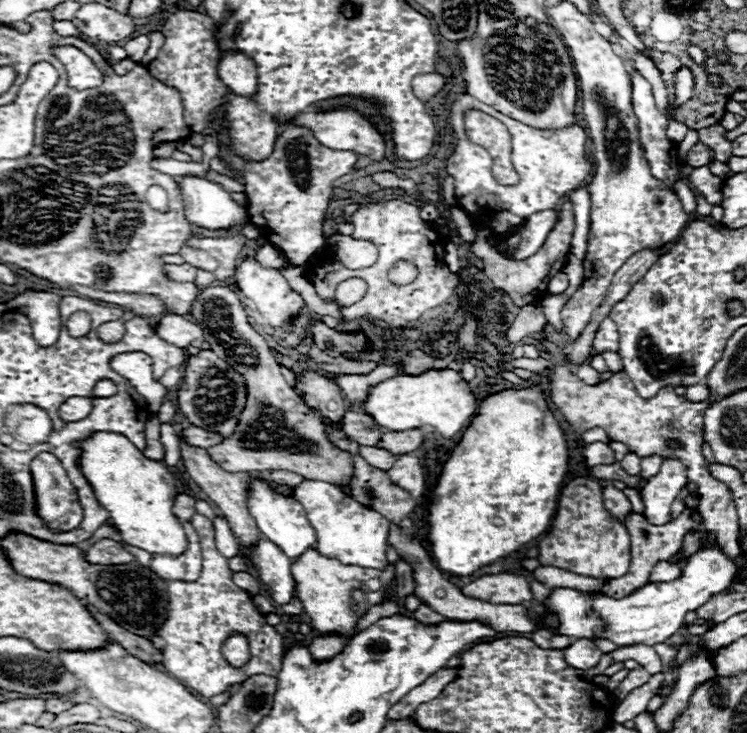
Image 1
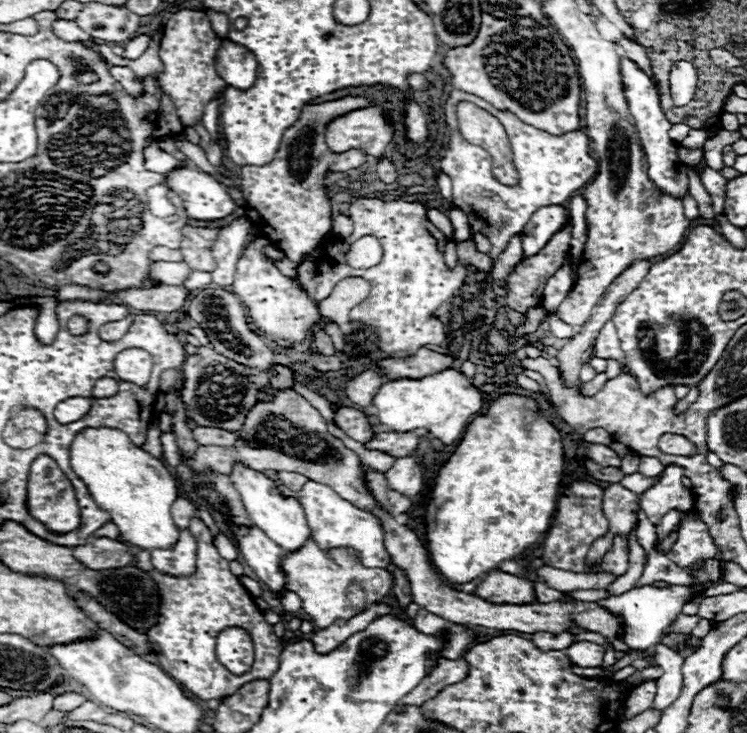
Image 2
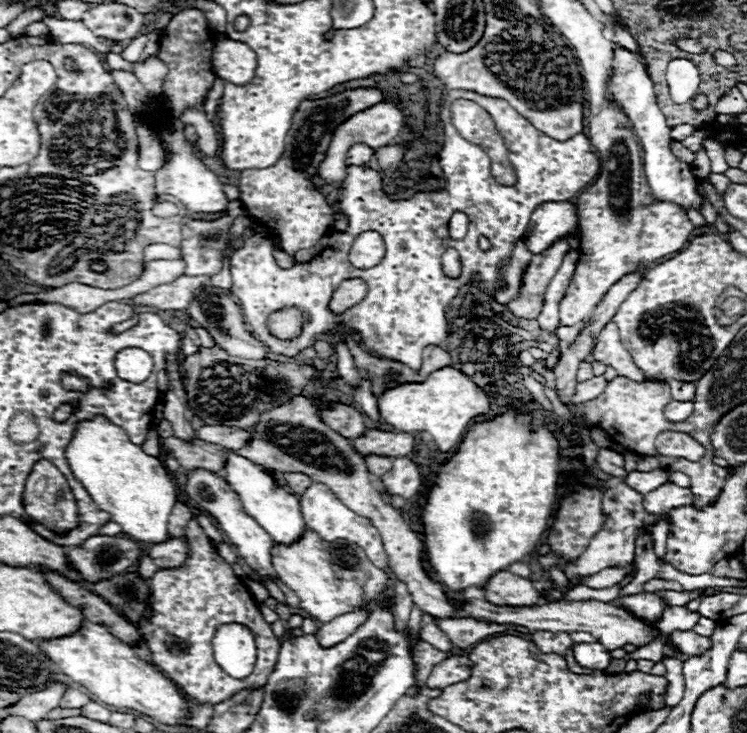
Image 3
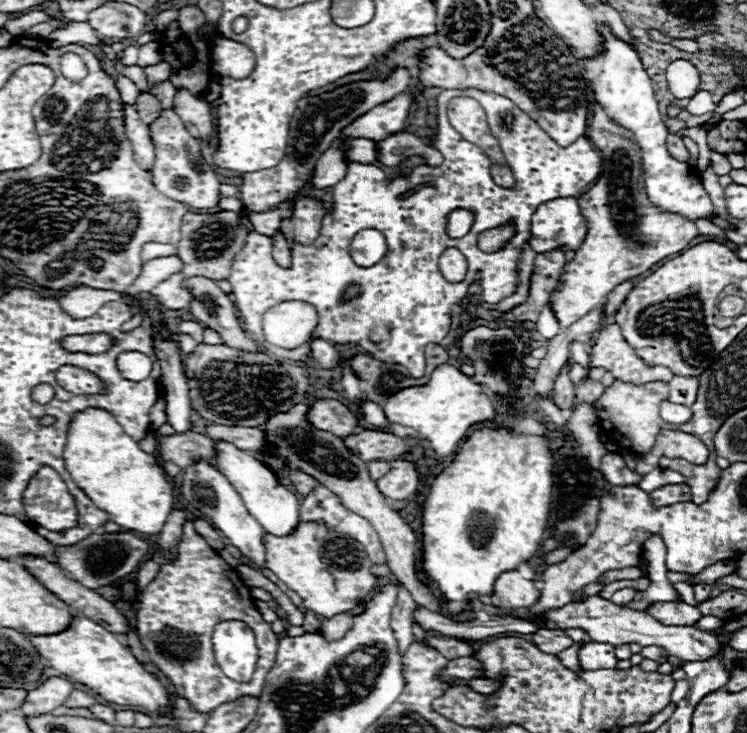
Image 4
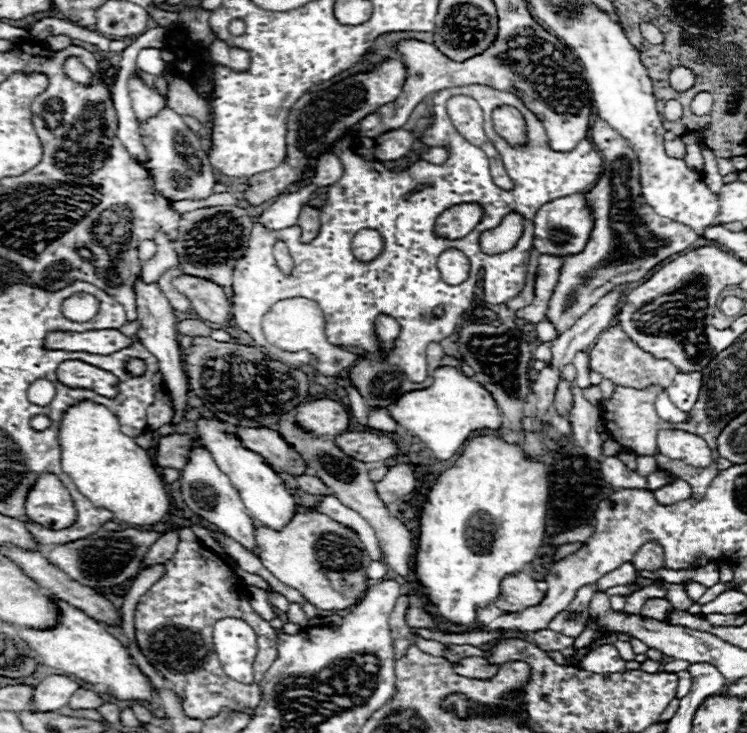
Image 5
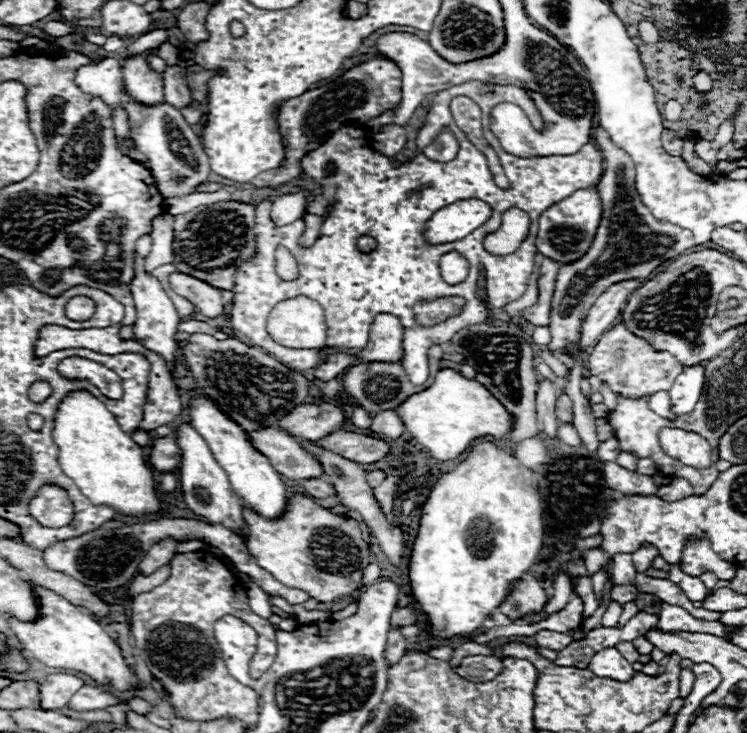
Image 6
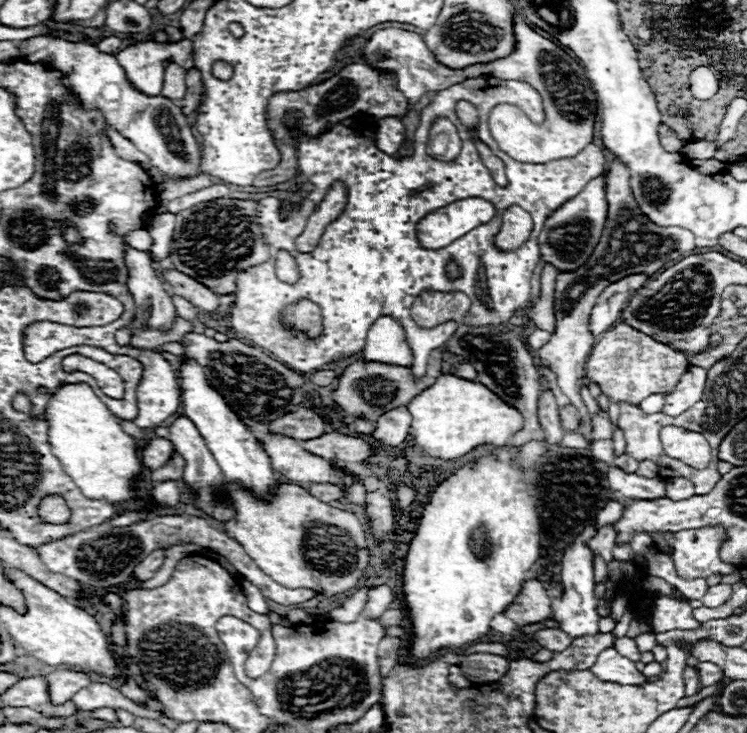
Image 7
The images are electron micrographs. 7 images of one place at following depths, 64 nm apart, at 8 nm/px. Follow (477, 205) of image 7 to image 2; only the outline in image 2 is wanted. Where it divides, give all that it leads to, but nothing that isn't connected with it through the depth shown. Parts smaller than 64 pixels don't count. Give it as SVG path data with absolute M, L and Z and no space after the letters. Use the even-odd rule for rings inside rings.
M454 208L454 210L450 210L448 218L450 218L452 230L454 230L454 232L452 232L452 238L458 240L458 242L468 240L468 236L470 236L470 225L467 220L467 215L464 214L464 212L460 212L458 208Z

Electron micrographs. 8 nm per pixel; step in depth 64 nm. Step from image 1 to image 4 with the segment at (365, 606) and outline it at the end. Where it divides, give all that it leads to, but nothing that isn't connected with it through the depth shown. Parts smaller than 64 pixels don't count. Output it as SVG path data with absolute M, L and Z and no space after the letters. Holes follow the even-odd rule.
M300 520L292 534L264 534L262 542L266 548L266 568L288 584L288 588L300 594L304 608L310 608L324 618L356 608L360 602L366 602L370 592L376 588L376 578L370 574L372 562L368 560L362 544L328 528L322 520Z

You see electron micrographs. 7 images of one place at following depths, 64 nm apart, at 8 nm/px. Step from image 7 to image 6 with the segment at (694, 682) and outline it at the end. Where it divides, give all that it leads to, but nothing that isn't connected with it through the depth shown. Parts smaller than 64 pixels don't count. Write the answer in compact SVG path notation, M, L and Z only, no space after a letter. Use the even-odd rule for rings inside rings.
M684 668L680 674L680 696L686 698L692 692L692 686L694 686L694 674L688 668Z

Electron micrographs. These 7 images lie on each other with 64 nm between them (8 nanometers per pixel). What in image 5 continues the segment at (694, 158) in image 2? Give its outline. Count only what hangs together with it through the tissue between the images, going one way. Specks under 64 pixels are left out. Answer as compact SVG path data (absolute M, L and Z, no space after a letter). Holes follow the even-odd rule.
M674 132L664 134L664 148L666 148L666 154L672 158L684 158L686 156L686 146L680 140L680 136L676 136Z

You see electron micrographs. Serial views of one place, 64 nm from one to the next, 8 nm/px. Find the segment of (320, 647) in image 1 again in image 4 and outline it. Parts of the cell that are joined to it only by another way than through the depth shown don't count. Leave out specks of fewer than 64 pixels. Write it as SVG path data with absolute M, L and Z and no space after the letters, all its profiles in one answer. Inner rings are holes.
M340 614L340 616L332 616L332 618L322 620L320 632L322 632L328 640L334 640L334 638L344 636L344 630L350 628L350 626L352 626L350 614Z

